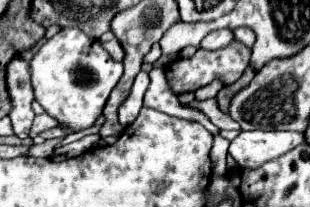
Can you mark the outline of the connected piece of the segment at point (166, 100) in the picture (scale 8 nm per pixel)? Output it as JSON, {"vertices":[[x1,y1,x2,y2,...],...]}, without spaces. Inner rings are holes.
{"vertices":[[152,69,150,71,150,87,144,95,144,105,150,109,158,109,162,113,168,113,168,115,194,119,194,121,202,123,210,133,220,135,220,129,201,110,180,105,178,95,172,91,164,69]]}

